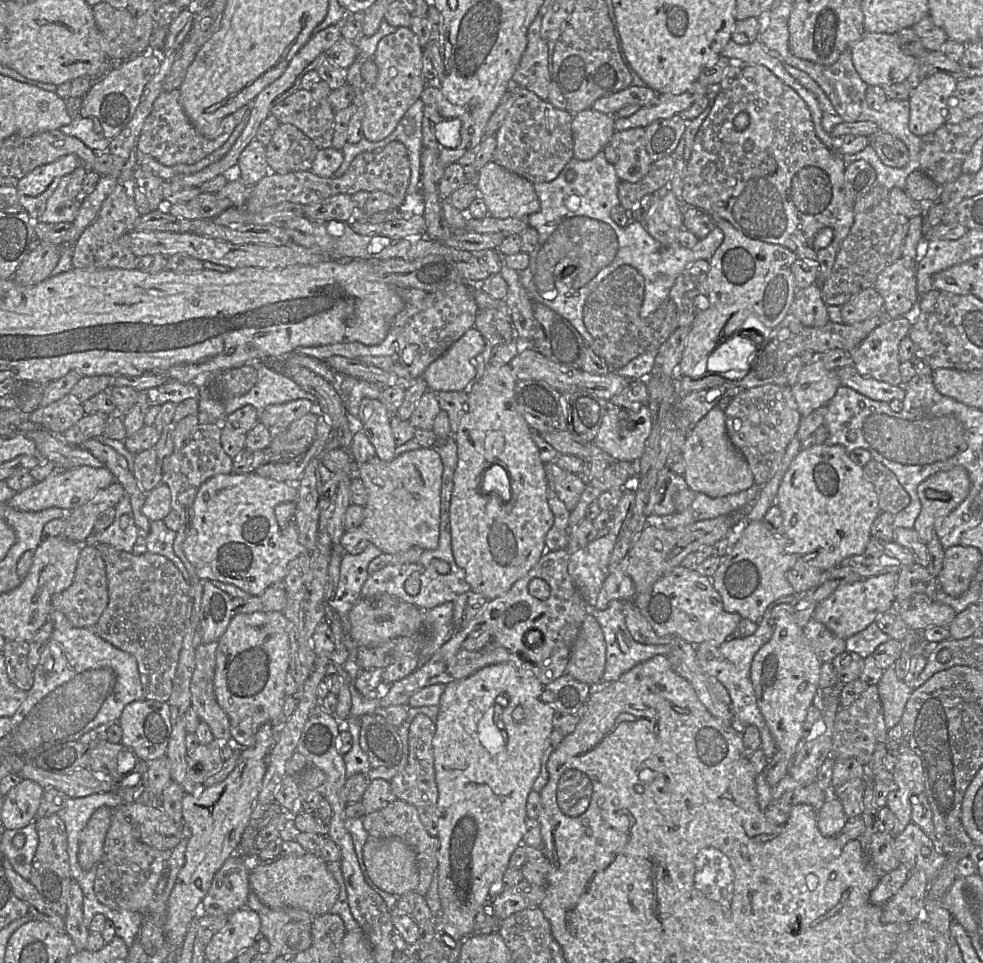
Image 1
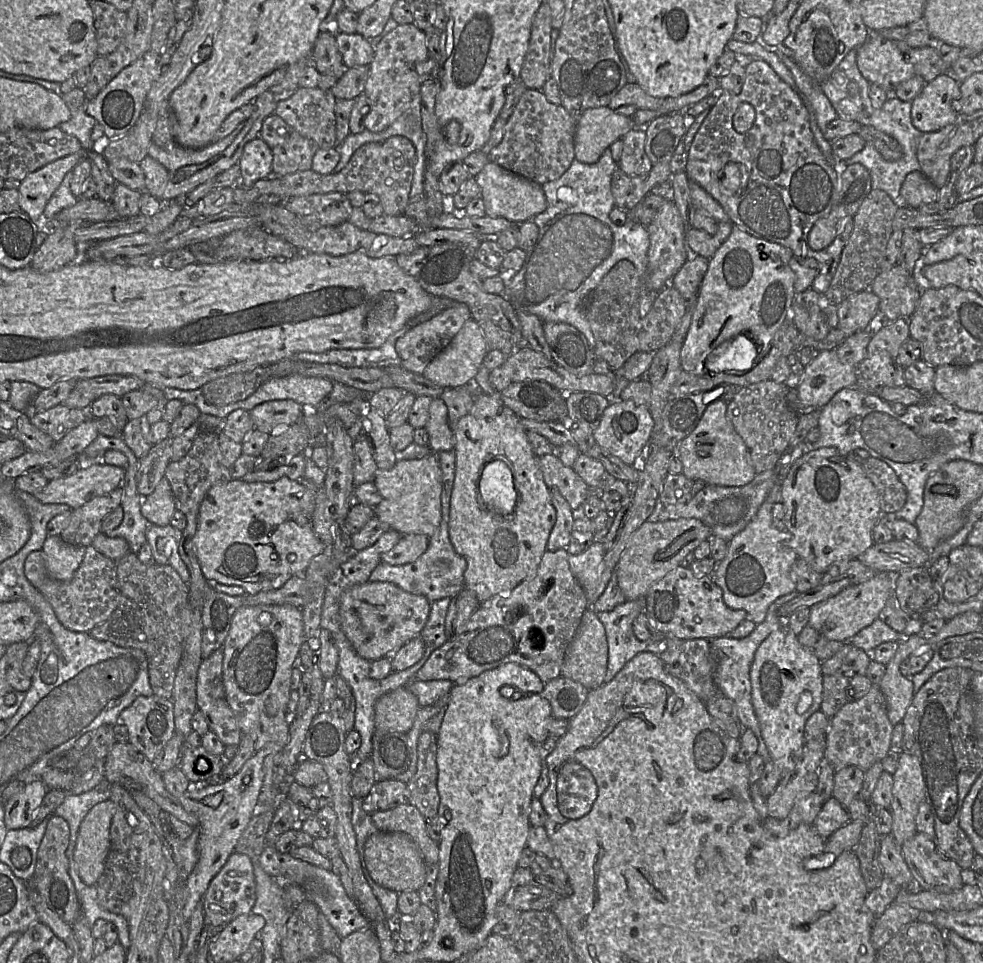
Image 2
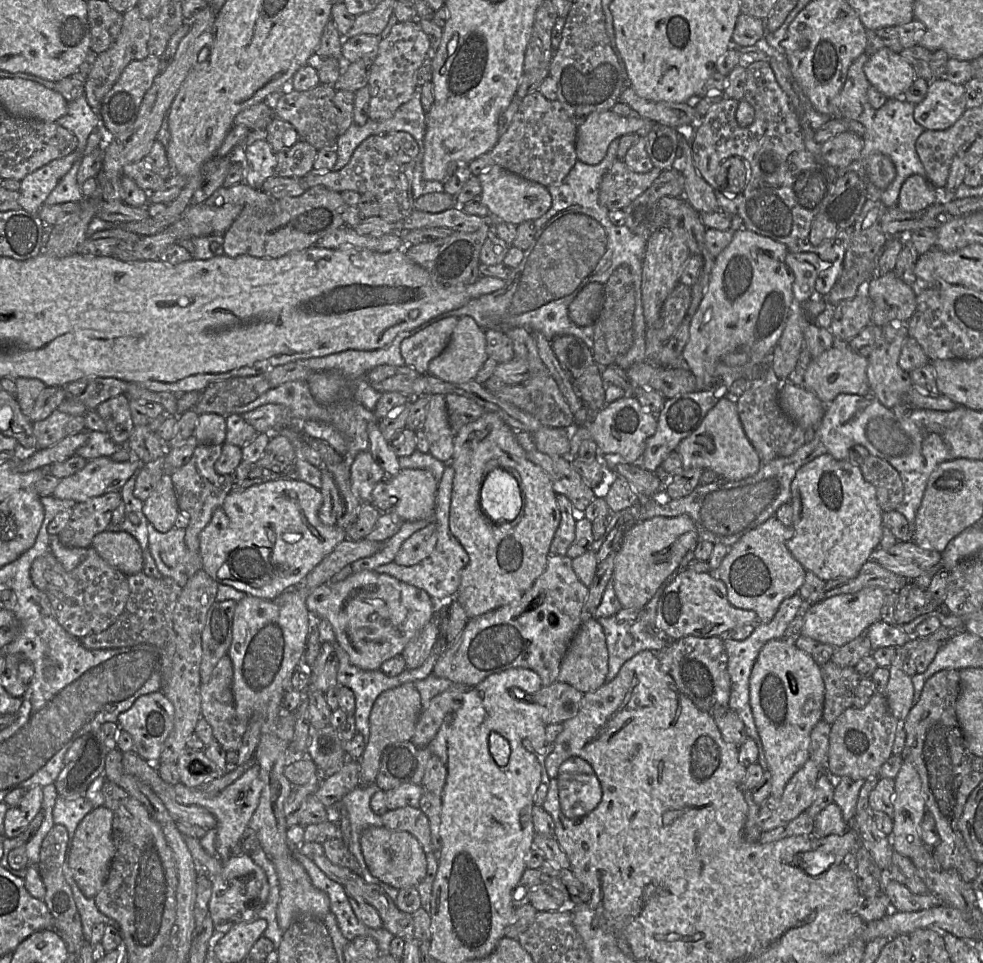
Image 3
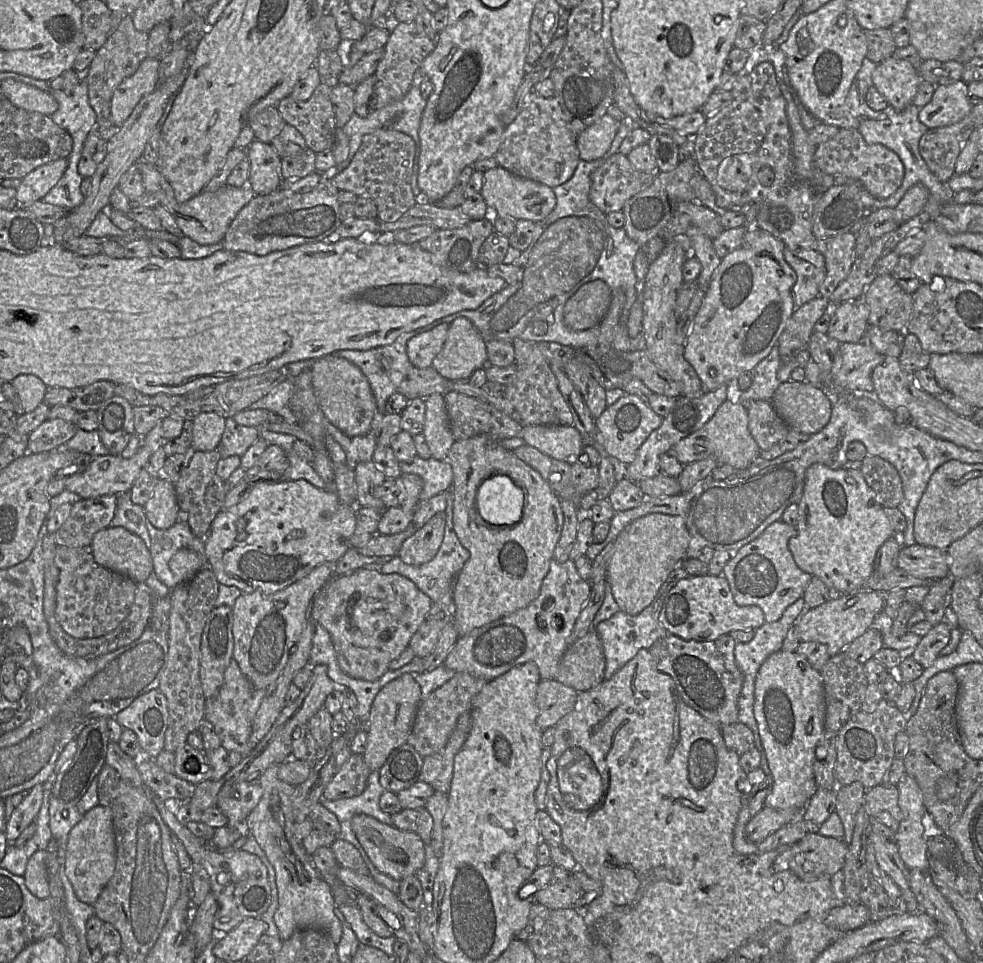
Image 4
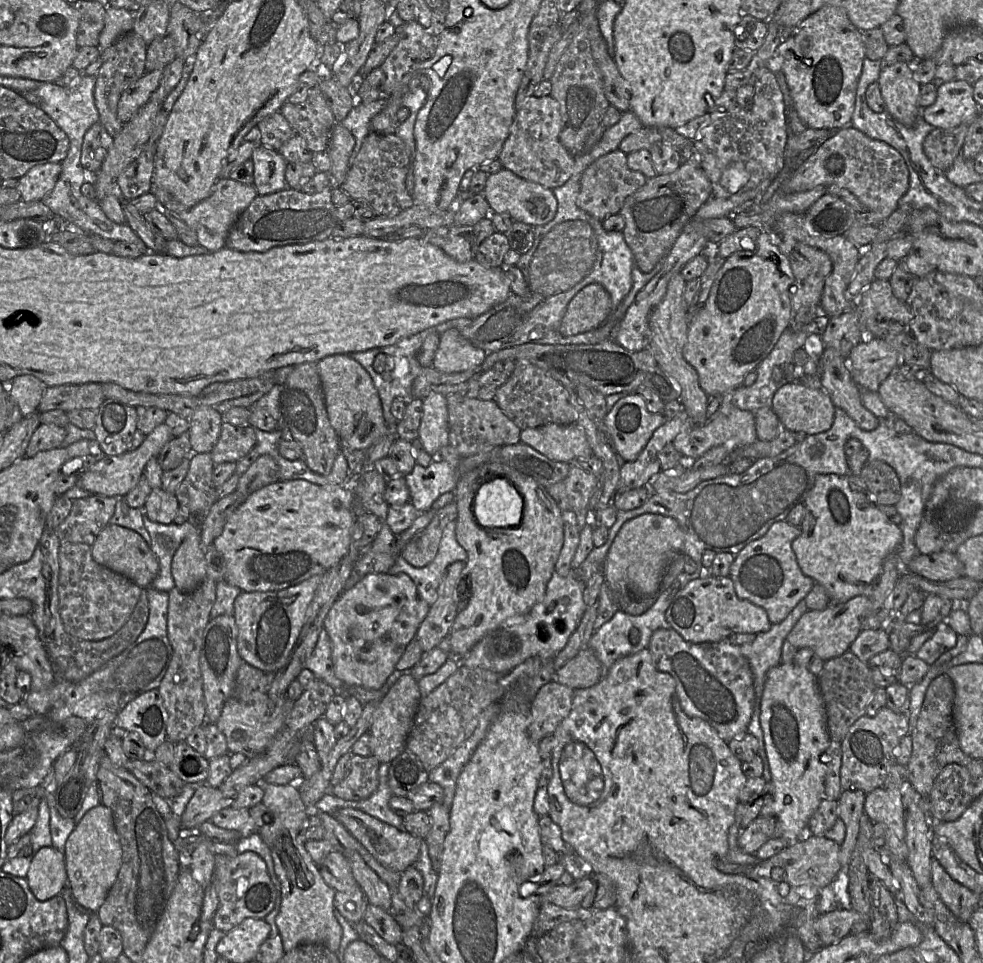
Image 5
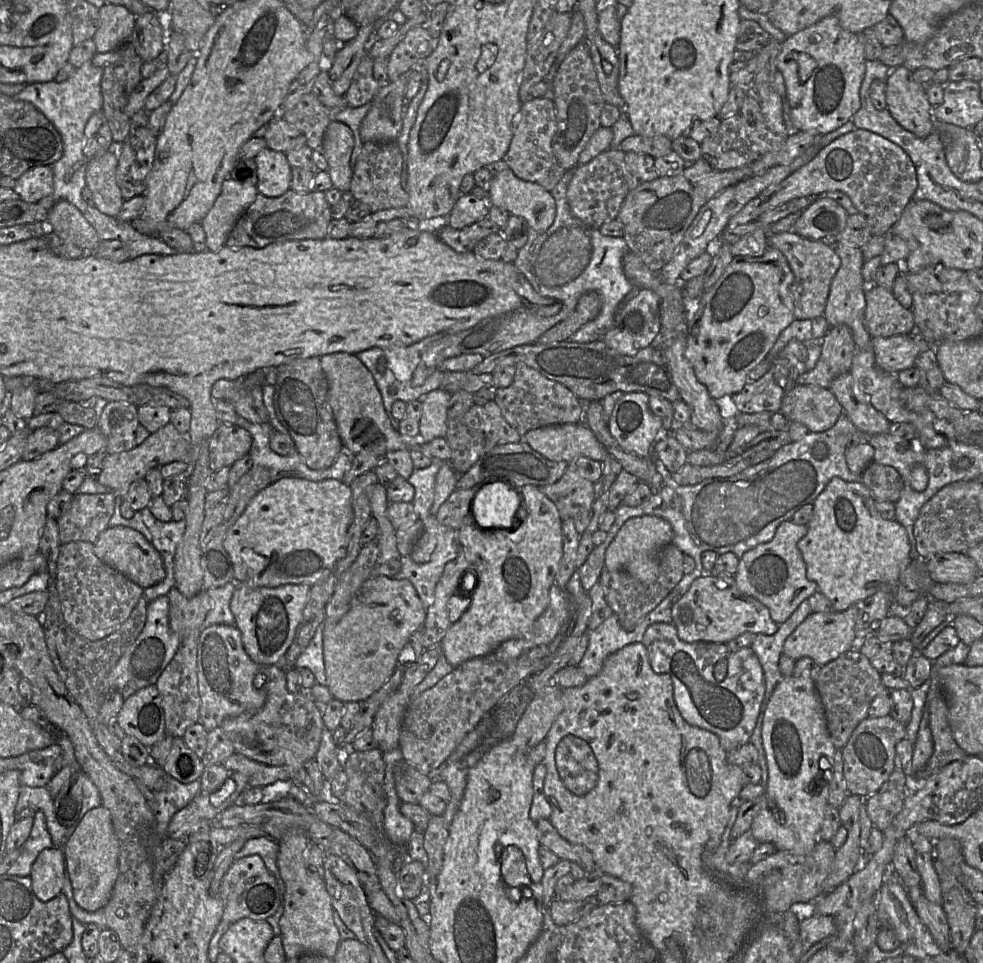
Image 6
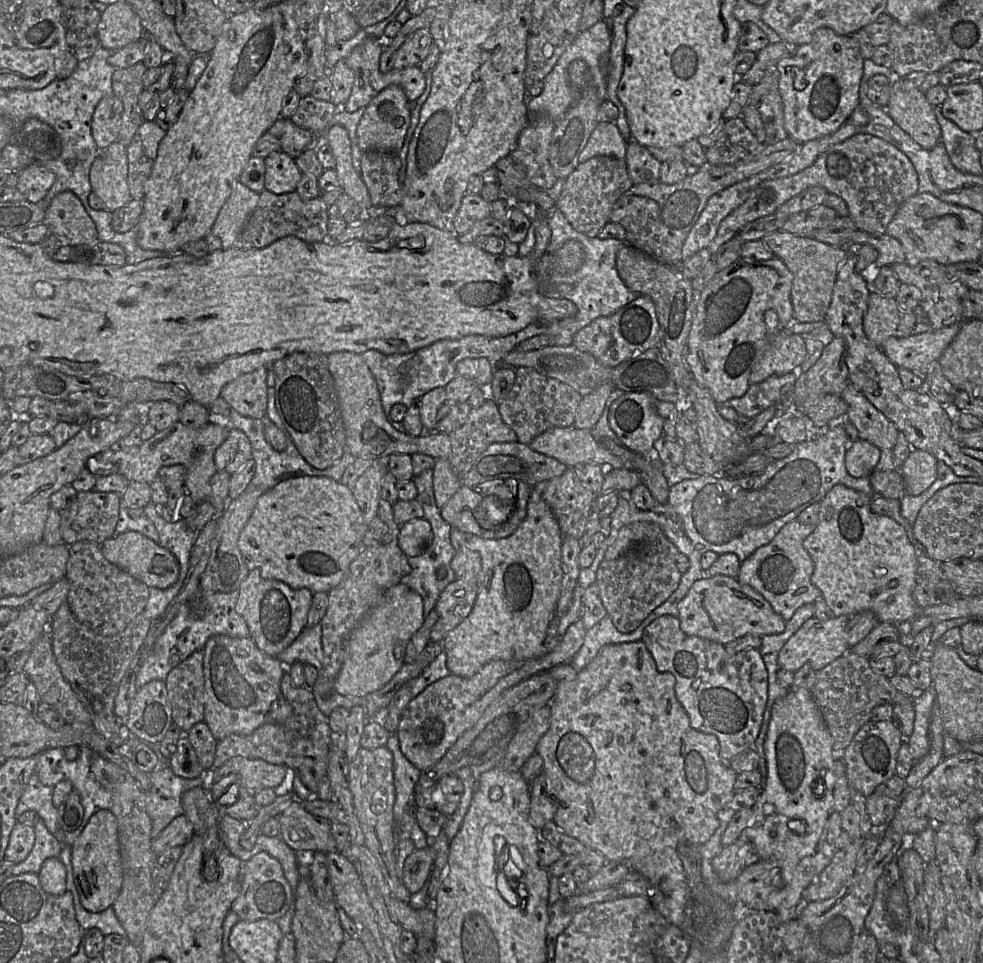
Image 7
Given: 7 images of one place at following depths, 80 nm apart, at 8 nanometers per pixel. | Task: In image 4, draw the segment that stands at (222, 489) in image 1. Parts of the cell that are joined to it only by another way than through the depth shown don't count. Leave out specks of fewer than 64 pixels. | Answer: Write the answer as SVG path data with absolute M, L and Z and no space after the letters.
M304 479L256 482L236 505L222 509L204 538L207 565L219 584L235 586L244 593L273 594L304 578L325 562L337 562L351 548L357 505L340 501L333 488L320 489Z

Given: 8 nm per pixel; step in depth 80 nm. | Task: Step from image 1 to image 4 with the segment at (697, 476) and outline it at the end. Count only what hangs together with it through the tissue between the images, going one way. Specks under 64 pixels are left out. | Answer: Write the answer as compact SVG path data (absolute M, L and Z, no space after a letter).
M728 400L719 406L713 417L702 428L680 440L673 449L683 466L712 458L717 466L729 465L738 471L746 470L757 462L761 451L749 432L746 408Z

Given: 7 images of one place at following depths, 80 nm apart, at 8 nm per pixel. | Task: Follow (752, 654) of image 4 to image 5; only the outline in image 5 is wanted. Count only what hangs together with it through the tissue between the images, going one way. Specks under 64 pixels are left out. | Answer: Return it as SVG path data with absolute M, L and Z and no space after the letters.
M803 599L794 607L794 609L788 614L788 616L782 622L778 624L773 624L771 628L766 632L761 632L756 634L756 637L753 642L740 645L741 653L749 662L753 674L754 690L755 690L753 713L750 722L748 724L747 731L751 733L753 736L755 736L758 741L758 755L761 757L763 763L762 777L765 781L771 781L771 776L770 776L769 763L764 748L763 733L759 721L760 711L761 711L760 704L764 689L764 683L768 671L771 668L778 666L781 663L782 645L786 640L787 635L790 633L792 628L795 626L795 624L798 622L798 620L806 611L808 611L808 608Z

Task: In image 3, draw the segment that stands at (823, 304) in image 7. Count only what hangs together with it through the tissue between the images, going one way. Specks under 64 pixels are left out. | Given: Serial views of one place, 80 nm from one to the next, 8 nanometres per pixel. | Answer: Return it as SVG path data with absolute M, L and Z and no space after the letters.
M791 252L785 258L786 264L794 274L793 294L795 302L800 304L816 296L815 282L822 270L822 261L812 252Z

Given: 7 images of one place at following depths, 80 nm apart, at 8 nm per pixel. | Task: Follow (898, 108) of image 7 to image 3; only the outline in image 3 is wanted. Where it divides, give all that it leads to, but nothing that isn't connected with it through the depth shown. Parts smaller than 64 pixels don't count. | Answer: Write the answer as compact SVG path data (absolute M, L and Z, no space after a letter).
M888 47L869 56L863 67L870 84L889 98L903 98L916 79L913 66Z

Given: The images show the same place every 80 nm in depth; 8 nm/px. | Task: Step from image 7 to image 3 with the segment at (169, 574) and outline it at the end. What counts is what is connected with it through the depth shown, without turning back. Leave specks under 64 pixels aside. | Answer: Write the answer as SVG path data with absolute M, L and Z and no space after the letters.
M102 531L94 536L91 546L108 564L125 575L143 571L143 550L125 531Z

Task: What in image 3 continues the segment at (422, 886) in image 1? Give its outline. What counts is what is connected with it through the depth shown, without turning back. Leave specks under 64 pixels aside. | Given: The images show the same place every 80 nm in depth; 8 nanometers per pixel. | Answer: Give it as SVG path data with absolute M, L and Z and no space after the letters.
M402 807L381 815L383 826L396 831L407 831L420 842L425 854L433 852L429 819L419 807Z

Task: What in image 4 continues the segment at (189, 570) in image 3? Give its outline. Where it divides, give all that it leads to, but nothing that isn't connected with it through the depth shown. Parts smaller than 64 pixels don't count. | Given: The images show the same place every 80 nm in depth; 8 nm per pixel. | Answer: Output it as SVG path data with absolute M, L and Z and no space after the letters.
M146 518L146 528L151 541L148 549L153 561L153 571L168 588L173 589L179 585L169 568L169 560L178 550L187 548L194 551L202 561L202 568L208 567L204 539L192 533L188 522L175 523L168 529L160 530Z

